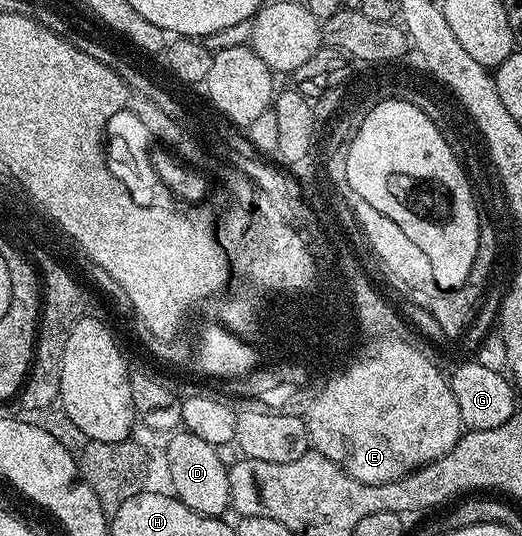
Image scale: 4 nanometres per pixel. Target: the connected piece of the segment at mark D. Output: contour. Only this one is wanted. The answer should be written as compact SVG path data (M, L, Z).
M175 431L170 434L167 455L176 497L184 503L184 507L205 517L222 517L225 509L231 508L228 483L230 471L227 462L222 462L218 453L221 452L212 443L204 443L204 439L195 433Z

